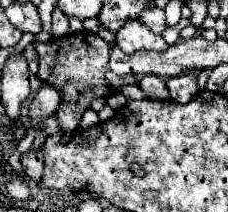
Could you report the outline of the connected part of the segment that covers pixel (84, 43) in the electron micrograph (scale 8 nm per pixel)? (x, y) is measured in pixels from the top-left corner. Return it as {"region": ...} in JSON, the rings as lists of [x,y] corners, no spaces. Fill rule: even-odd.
{"region":[[[83,31],[83,33],[71,33],[65,37],[51,37],[45,43],[35,43],[35,51],[39,55],[39,73],[37,77],[45,83],[51,85],[53,89],[59,91],[59,107],[55,111],[55,119],[61,127],[63,133],[73,133],[79,123],[83,113],[91,107],[93,99],[97,97],[109,97],[117,93],[123,85],[137,85],[137,79],[133,75],[115,75],[109,69],[109,53],[111,53],[111,43],[101,39],[95,33]]]}

